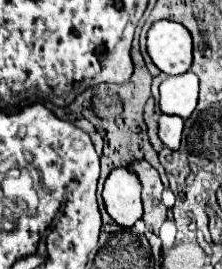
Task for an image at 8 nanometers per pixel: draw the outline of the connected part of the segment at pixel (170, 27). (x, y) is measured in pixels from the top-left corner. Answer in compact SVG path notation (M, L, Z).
M161 20L149 28L147 52L163 74L185 74L193 60L191 48L191 34L177 22Z

